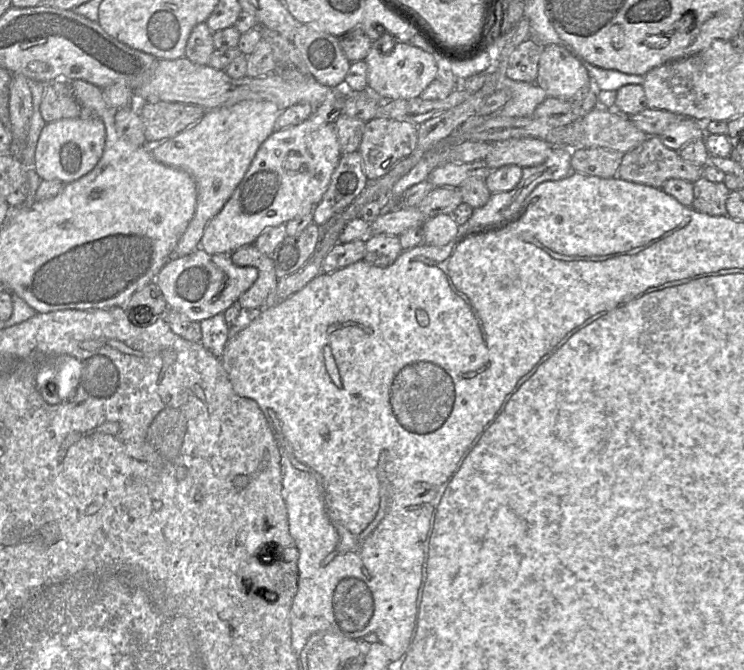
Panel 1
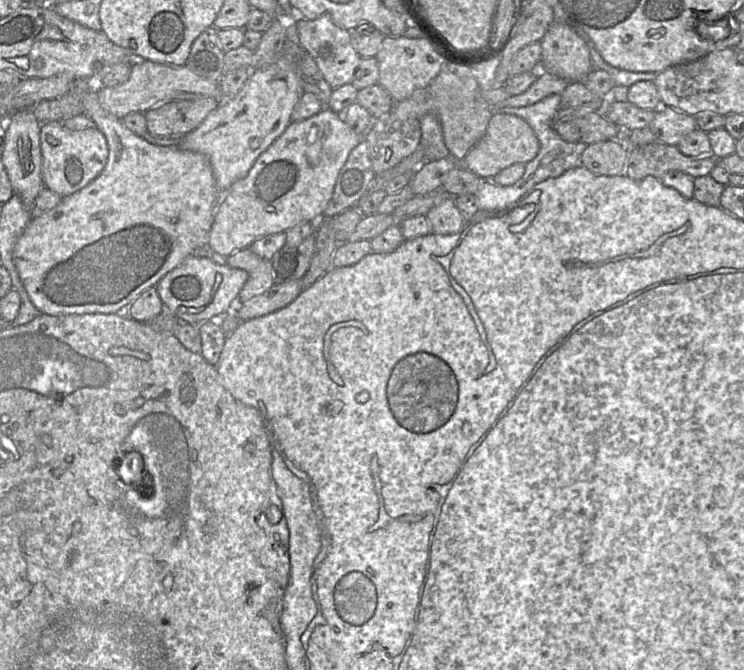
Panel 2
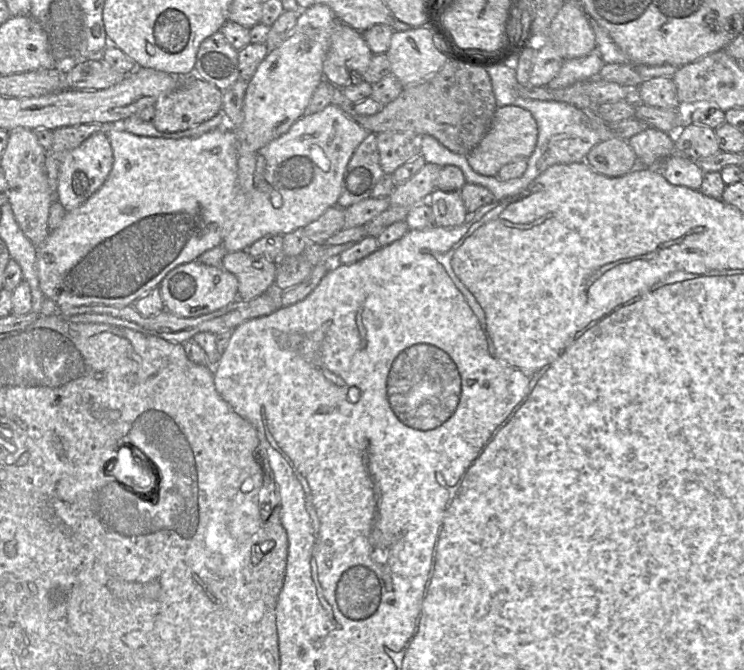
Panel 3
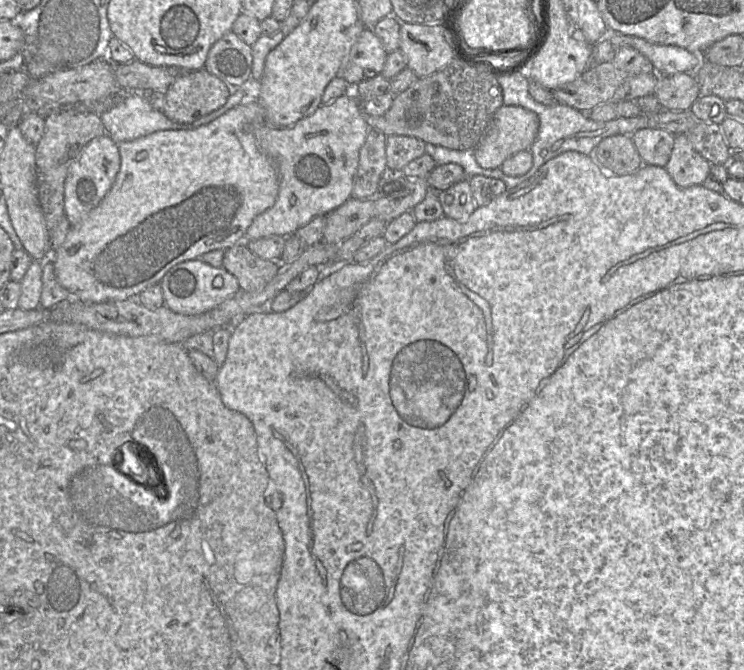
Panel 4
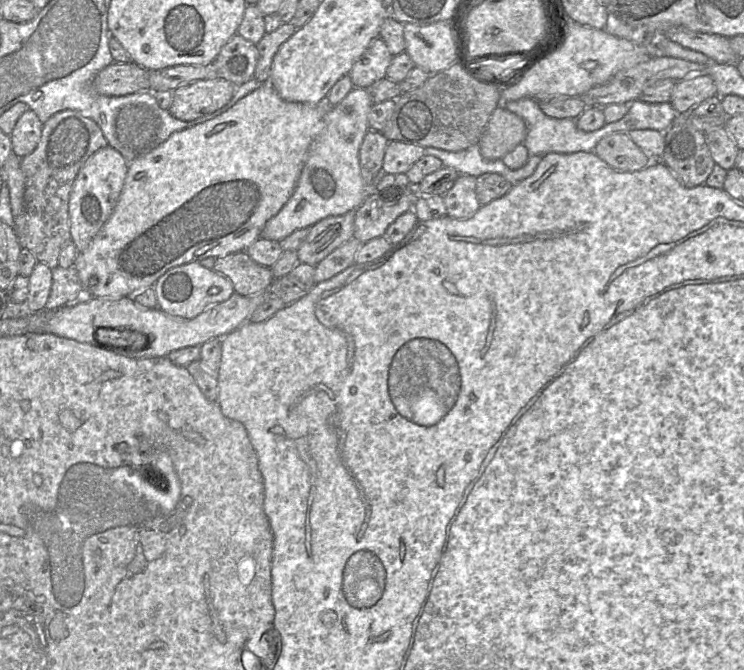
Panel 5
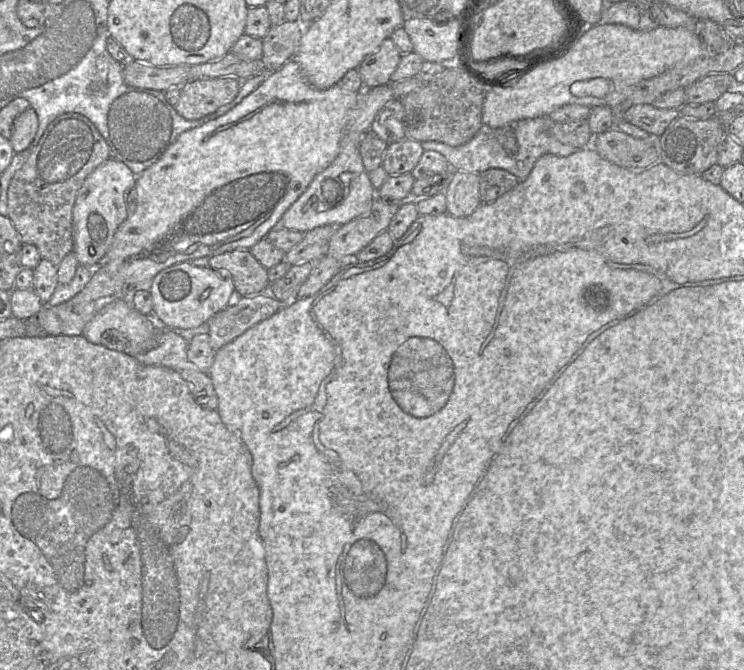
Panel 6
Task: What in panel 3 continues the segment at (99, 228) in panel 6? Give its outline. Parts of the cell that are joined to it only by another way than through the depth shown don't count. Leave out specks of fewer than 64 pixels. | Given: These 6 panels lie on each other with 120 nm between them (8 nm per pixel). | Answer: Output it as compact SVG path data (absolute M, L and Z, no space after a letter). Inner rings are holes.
M103 130L93 133L65 155L59 169L57 200L67 212L81 206L103 185L112 169L113 161L112 146Z

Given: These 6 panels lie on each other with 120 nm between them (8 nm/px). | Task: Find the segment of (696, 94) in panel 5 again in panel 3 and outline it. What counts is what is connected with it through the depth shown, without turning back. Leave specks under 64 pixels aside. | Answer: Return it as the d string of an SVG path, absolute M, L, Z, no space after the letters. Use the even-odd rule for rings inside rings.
M656 77L643 80L638 86L638 92L645 105L677 109L681 104L672 78Z

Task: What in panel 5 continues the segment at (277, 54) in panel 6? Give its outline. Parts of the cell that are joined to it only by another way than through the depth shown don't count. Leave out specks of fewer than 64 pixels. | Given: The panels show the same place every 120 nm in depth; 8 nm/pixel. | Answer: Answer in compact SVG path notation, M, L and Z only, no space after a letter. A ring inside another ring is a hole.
M283 23L273 32L266 33L256 44L259 57L255 68L254 78L260 83L269 82L273 58L280 48L297 28L290 23Z

